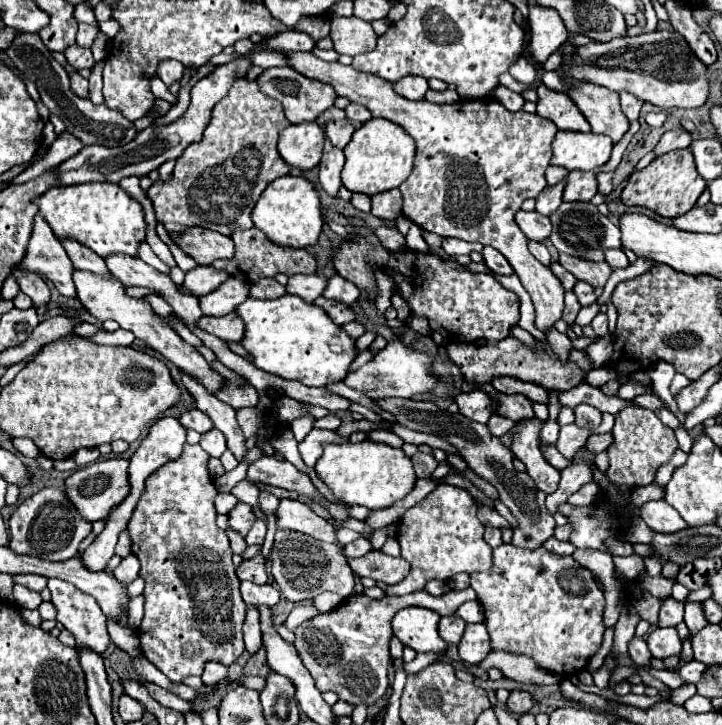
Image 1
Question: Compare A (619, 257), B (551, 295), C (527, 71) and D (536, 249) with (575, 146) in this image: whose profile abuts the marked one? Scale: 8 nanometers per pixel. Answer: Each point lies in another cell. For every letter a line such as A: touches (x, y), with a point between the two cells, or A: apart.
A: apart
B: touches (550, 147)
C: apart
D: apart

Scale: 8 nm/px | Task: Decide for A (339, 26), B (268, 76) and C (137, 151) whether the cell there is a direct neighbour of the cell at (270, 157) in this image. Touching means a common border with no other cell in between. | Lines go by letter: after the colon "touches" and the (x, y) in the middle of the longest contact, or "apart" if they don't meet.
A: apart
B: touches (274, 99)
C: touches (210, 116)

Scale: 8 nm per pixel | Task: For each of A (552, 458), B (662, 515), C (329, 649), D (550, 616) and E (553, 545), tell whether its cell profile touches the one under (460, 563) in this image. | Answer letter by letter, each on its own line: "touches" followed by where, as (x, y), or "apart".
A: apart
B: apart
C: touches (404, 594)
D: touches (488, 568)
E: apart

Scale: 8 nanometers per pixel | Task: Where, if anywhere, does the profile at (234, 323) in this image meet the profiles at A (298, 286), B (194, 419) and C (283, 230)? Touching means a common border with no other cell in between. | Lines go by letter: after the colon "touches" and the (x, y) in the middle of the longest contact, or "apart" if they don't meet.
A: apart
B: apart
C: apart

